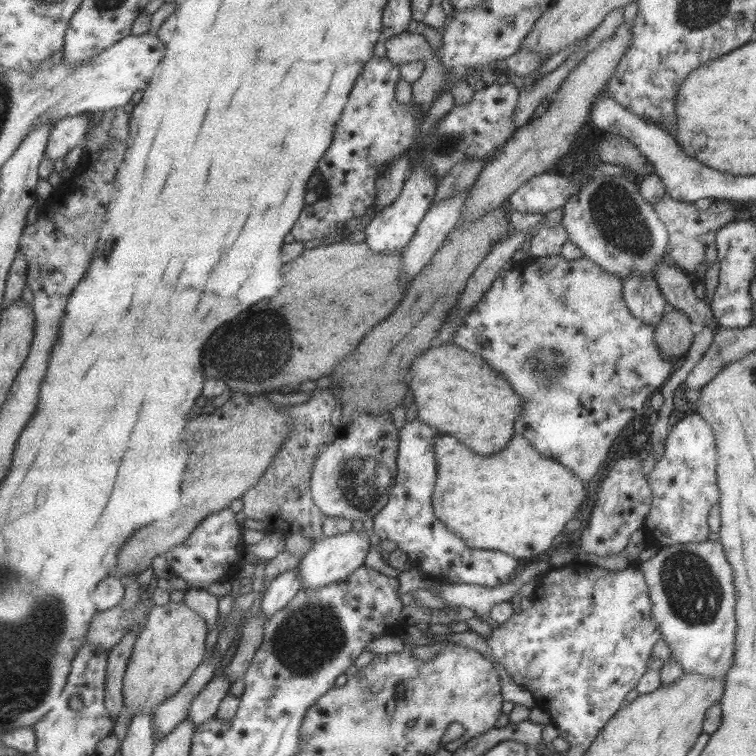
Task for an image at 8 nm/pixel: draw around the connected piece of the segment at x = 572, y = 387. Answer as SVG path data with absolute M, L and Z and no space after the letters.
M560 254L555 256L531 257L519 255L512 261L511 268L501 270L493 278L493 282L484 294L483 298L471 306L471 312L463 316L463 320L455 323L453 340L451 343L473 355L479 355L485 359L485 363L495 369L515 394L523 399L520 416L516 417L514 434L523 436L531 444L532 448L544 458L561 464L564 468L578 476L582 483L587 483L589 478L599 470L602 462L607 458L607 452L611 448L613 440L618 436L621 429L638 413L642 412L642 404L647 401L653 393L659 391L671 375L677 364L663 359L655 341L653 341L653 326L643 324L637 320L625 306L621 294L621 279L607 270L603 270L597 263L589 260L583 254L575 260L567 260Z

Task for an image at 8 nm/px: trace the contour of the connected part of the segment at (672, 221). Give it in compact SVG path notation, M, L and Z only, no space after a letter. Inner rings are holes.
M667 193L652 204L655 215L667 229L667 244L665 256L670 263L682 269L685 273L695 272L700 262L708 266L716 260L716 244L713 235L725 223L734 221L735 212L726 206L719 208L716 202L711 202L703 212L695 208L693 203L684 203L673 200Z

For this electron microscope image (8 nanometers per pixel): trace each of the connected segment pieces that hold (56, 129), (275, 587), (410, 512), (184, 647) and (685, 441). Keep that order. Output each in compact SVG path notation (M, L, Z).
M85 114L68 116L54 121L44 151L47 159L51 162L59 158L63 159L74 146L82 144L87 122L89 122L89 117Z
M297 567L277 574L269 583L261 598L260 610L265 620L269 619L275 611L285 607L287 602L297 594L300 589L299 573Z
M417 419L398 430L396 478L393 480L387 503L373 517L372 531L379 540L392 540L396 548L407 554L411 568L441 578L453 584L477 584L493 588L510 581L518 569L518 560L506 553L469 548L449 531L434 515L430 497L436 482L434 443L442 434Z
M183 601L153 605L142 624L144 628L135 639L121 684L121 703L129 708L131 716L139 709L153 714L155 707L180 690L206 655L208 628L203 618Z
M692 413L673 424L673 427L668 429L663 451L661 458L655 462L654 468L646 476L651 505L641 528L645 536L645 547L653 547L656 553L673 544L707 541L707 534L710 532L707 522L709 508L719 501L719 490L716 486L718 455L714 435L707 421L697 413Z

